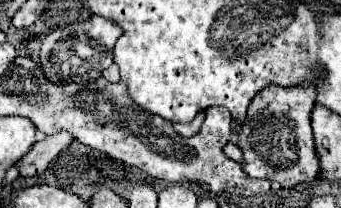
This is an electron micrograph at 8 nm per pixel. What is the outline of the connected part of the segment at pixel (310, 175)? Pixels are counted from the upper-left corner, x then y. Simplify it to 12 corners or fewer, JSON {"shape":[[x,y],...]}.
{"shape":[[312,82],[268,84],[236,130],[242,168],[284,188],[312,182]]}

